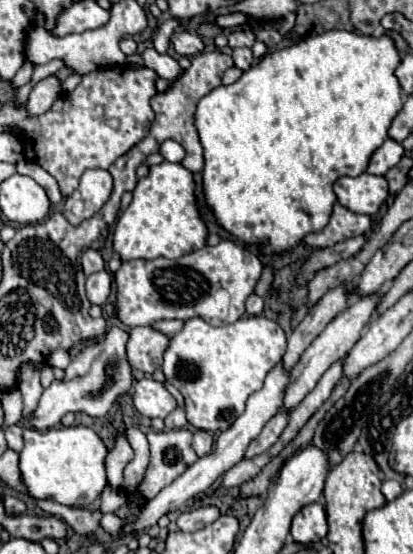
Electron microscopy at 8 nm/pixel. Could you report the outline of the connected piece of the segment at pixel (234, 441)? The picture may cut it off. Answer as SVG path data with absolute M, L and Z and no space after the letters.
M279 362L279 364L265 376L263 388L257 390L257 392L253 392L253 394L249 396L245 412L233 422L231 428L227 428L225 432L219 434L219 438L217 438L217 442L215 442L215 450L213 450L209 456L199 458L199 460L197 460L193 466L189 466L173 484L169 484L169 486L167 486L165 490L161 490L153 500L149 500L149 502L143 506L141 514L137 516L137 522L125 528L125 534L137 534L137 532L141 532L141 530L147 530L147 528L155 526L157 520L159 520L163 514L181 508L189 498L205 492L223 472L227 472L231 466L235 466L235 464L245 456L245 450L247 450L247 446L251 444L251 440L255 440L255 438L259 436L261 428L263 428L263 426L269 422L269 418L273 418L273 414L277 414L277 410L281 408L287 384L289 384L289 370L285 370L283 364Z

